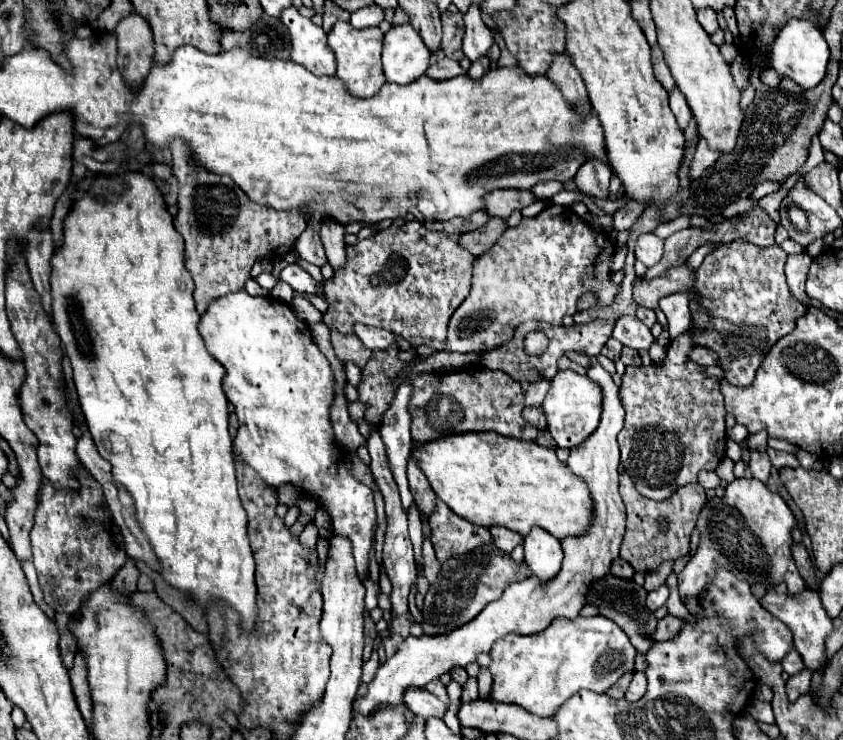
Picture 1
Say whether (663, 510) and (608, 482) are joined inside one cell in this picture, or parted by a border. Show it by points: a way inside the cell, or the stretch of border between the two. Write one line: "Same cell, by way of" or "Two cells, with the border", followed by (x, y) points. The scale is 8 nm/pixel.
Two cells, with the border (619, 556), (620, 547), (622, 546), (622, 541), (625, 535), (626, 524), (625, 505), (622, 501), (621, 495), (619, 494), (619, 472), (621, 470)

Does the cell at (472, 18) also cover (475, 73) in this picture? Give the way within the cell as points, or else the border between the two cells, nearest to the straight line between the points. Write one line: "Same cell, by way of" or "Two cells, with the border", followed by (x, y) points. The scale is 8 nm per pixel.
Two cells, with the border (472, 62), (477, 61), (478, 59), (480, 59), (480, 57), (486, 56)

